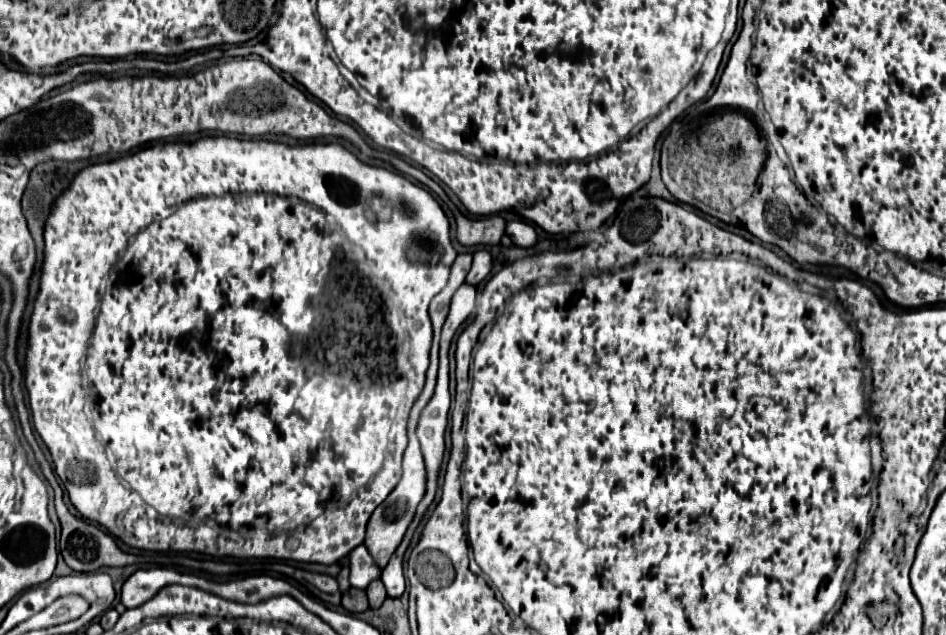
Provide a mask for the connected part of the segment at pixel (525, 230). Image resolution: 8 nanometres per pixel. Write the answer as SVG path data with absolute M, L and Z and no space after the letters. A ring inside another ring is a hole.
M511 220L507 222L505 226L505 232L509 234L509 238L513 240L513 244L521 246L521 248L529 248L535 244L537 240L537 234L535 234L535 228L523 220Z

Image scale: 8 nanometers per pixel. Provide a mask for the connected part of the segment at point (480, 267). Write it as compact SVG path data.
M479 250L473 254L473 266L467 274L467 284L477 286L491 270L491 254L487 250Z

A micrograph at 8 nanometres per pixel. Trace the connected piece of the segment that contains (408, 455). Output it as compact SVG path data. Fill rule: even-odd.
M427 372L427 378L425 378L425 386L423 386L423 392L419 394L413 410L411 410L411 416L407 422L407 436L408 445L405 454L403 454L403 476L399 480L399 484L395 486L395 490L385 498L385 502L381 502L375 512L371 514L369 518L369 524L367 524L367 536L365 536L365 546L369 550L369 554L373 556L373 560L379 564L379 568L385 568L391 554L395 552L395 548L399 546L409 522L413 520L413 514L415 514L415 508L419 504L419 500L423 498L425 494L425 466L423 466L423 456L421 456L421 448L419 448L419 442L417 442L417 436L415 436L415 424L417 424L417 418L419 418L419 412L421 408L427 404L427 400L431 398L433 394L433 388L435 388L435 372Z

